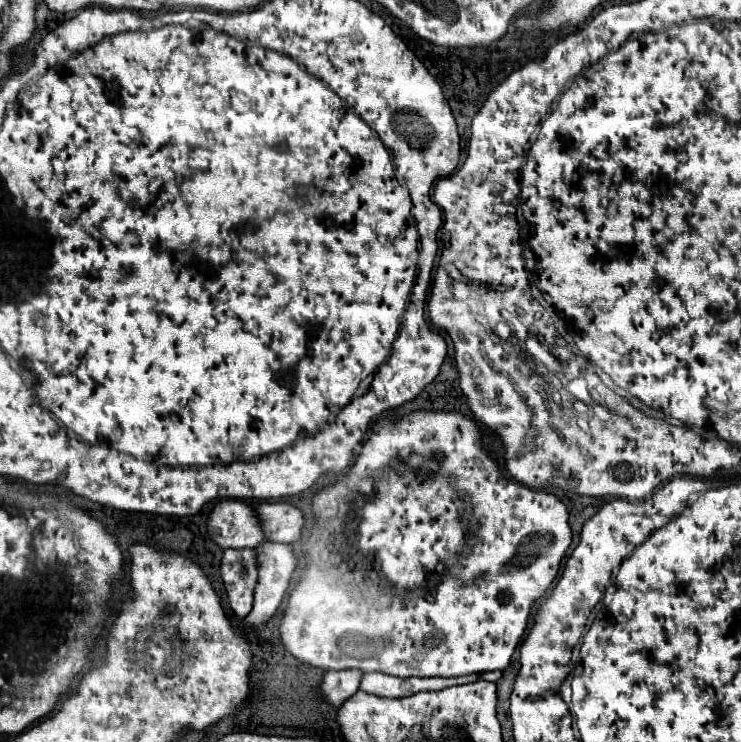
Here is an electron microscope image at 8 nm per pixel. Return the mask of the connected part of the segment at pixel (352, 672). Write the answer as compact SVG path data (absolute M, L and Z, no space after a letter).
M347 669L347 671L327 671L323 677L323 695L327 701L335 707L341 707L351 695L359 691L363 673L359 669Z

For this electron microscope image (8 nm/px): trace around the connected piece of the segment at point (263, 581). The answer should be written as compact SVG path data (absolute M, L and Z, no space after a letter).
M265 543L257 547L259 551L259 585L255 589L253 611L245 617L247 625L259 625L269 621L281 605L285 591L289 587L291 575L297 569L297 557L291 545Z

